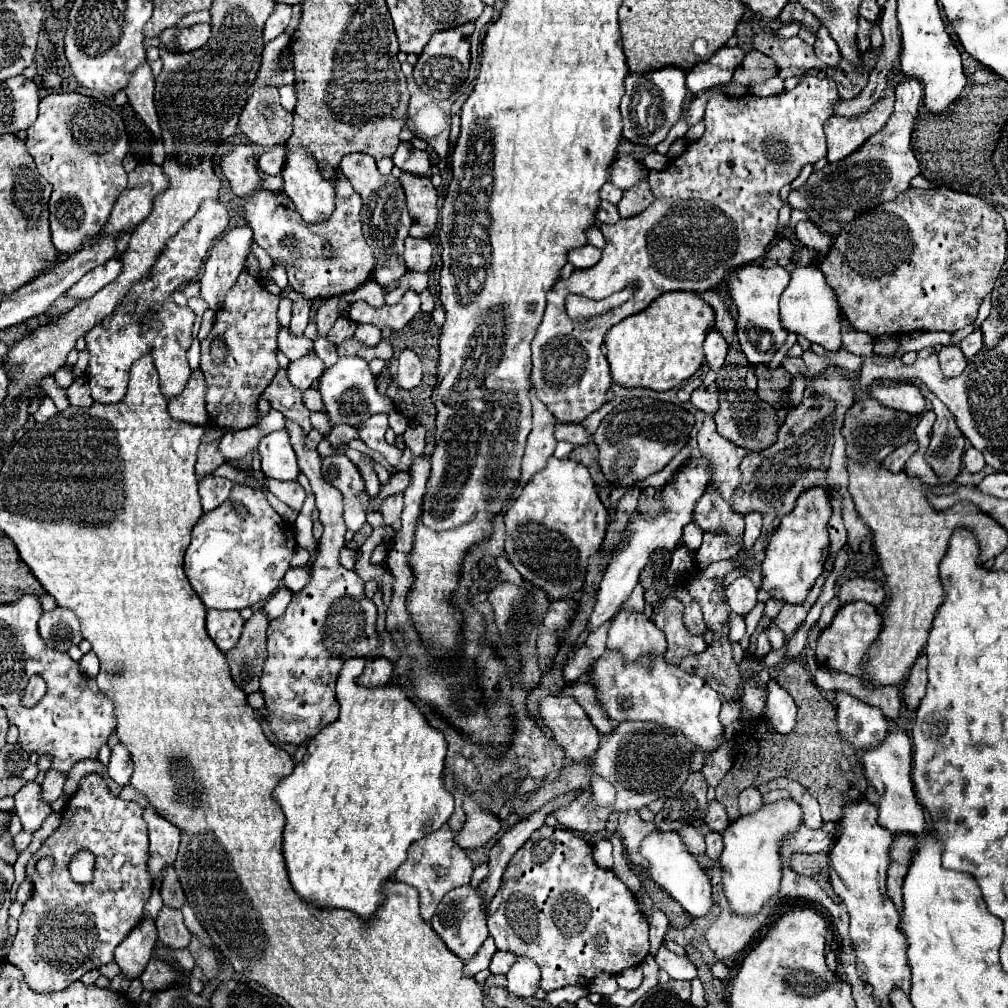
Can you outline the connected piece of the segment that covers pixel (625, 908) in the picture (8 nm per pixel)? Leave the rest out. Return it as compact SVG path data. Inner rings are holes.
M541 826L515 852L505 868L503 884L489 904L487 930L497 950L527 956L541 968L541 988L545 992L567 984L587 984L597 972L619 974L625 968L639 966L649 954L649 924L635 896L611 870L599 868L591 856L591 846L567 828ZM597 938L603 940L601 948L597 946Z

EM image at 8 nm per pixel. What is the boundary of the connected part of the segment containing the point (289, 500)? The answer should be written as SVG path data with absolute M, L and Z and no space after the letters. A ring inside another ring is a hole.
M269 480L269 490L285 504L289 504L293 510L301 510L303 502L305 502L305 490L301 488L299 482L277 482L277 480Z

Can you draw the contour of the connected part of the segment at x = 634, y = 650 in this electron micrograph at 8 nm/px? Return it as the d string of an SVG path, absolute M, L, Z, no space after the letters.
M619 612L609 628L607 648L623 656L625 662L635 662L639 656L663 656L667 642L665 634L643 614Z

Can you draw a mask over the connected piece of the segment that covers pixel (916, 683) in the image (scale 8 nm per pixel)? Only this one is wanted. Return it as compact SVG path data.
M921 654L911 668L903 690L907 710L917 710L921 698L925 696L925 686L927 686L927 656Z

